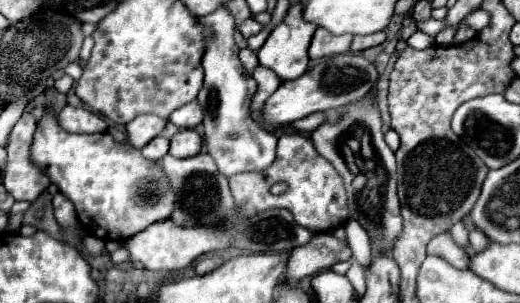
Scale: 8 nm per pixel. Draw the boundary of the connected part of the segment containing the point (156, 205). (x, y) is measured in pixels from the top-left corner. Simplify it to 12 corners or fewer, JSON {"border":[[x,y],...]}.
{"border":[[48,105],[32,163],[88,235],[122,241],[172,215],[168,179]]}

